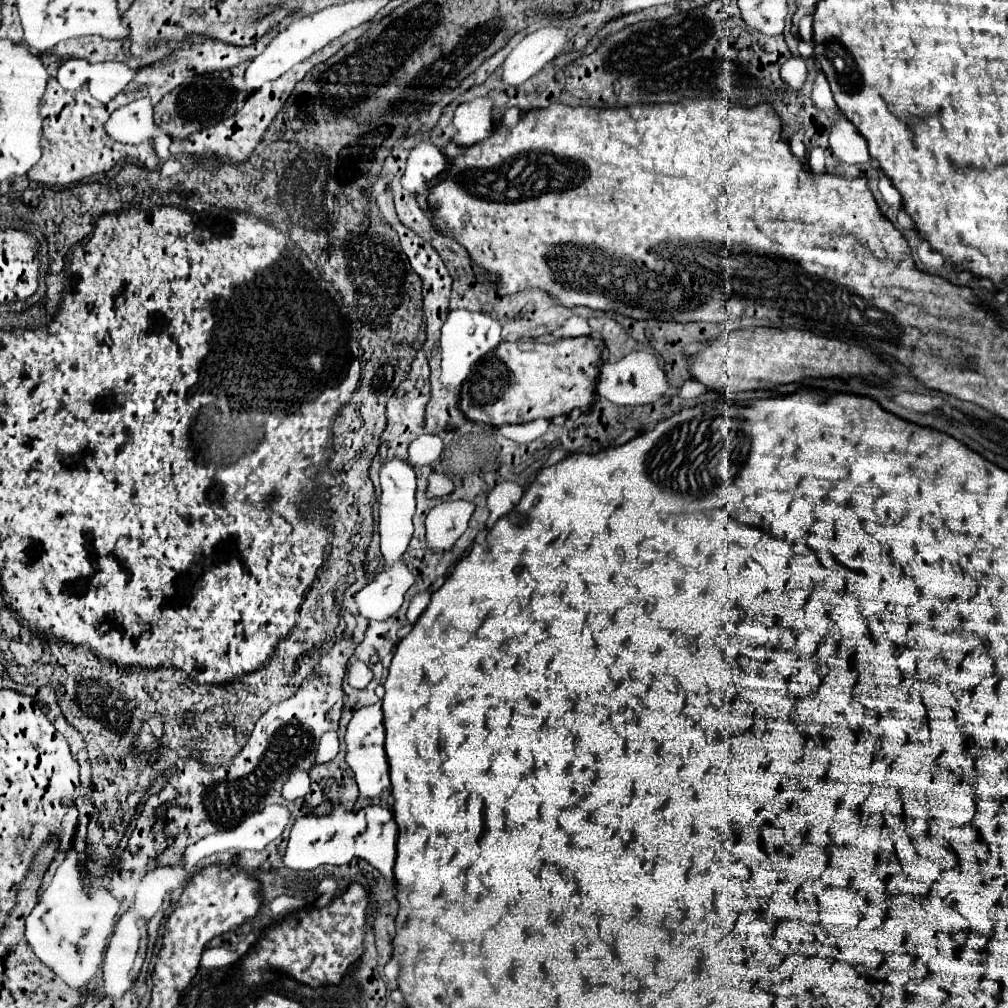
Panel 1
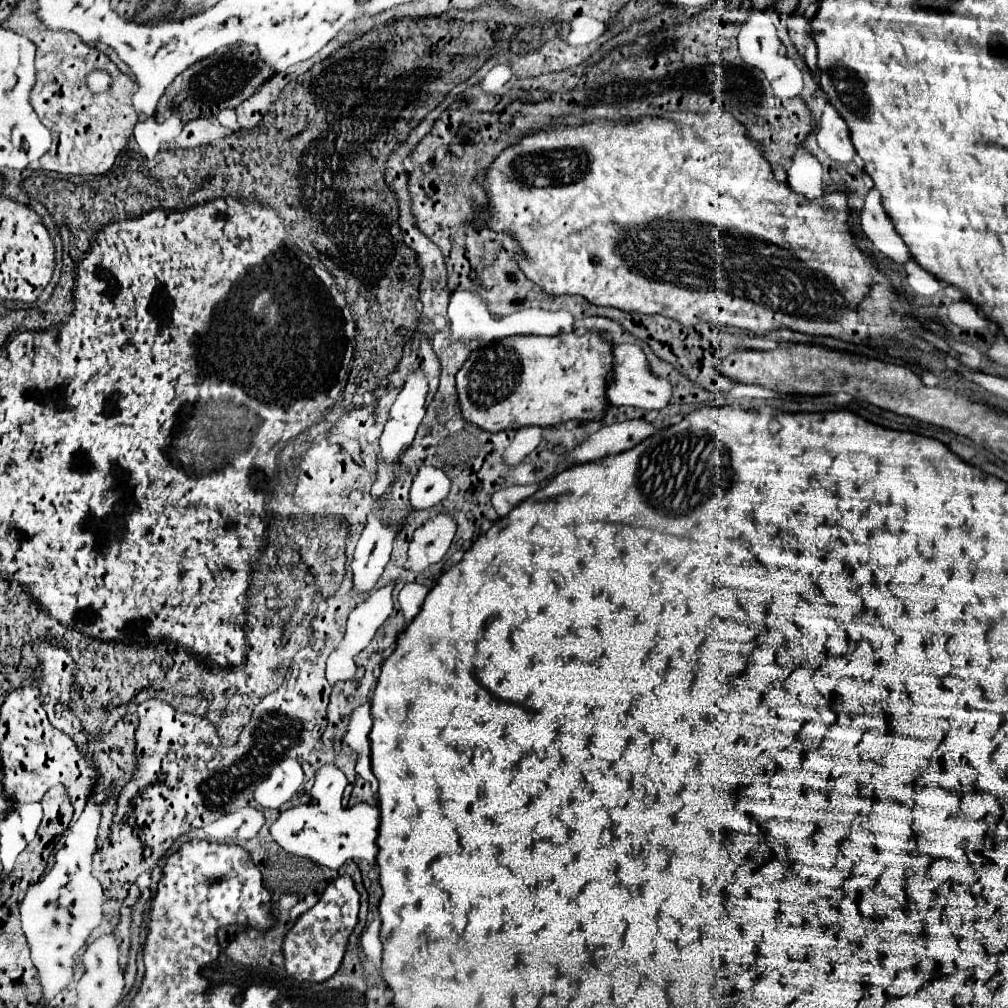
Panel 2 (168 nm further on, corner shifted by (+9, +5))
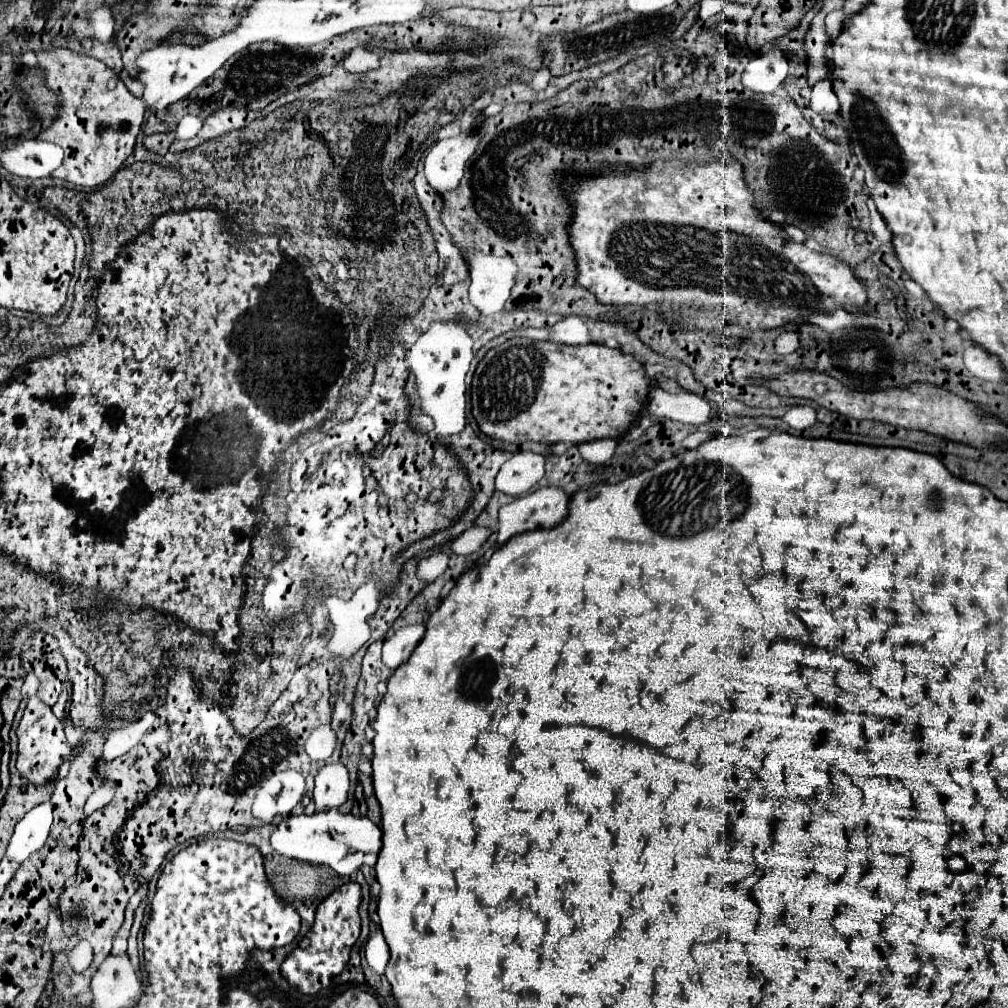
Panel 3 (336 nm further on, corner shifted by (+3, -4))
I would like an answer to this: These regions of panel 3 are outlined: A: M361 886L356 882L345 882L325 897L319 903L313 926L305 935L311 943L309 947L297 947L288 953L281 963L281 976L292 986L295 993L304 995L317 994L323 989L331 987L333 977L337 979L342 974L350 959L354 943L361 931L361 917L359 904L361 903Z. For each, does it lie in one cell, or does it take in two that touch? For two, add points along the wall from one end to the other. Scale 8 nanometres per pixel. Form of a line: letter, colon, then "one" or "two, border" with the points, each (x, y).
A: one

